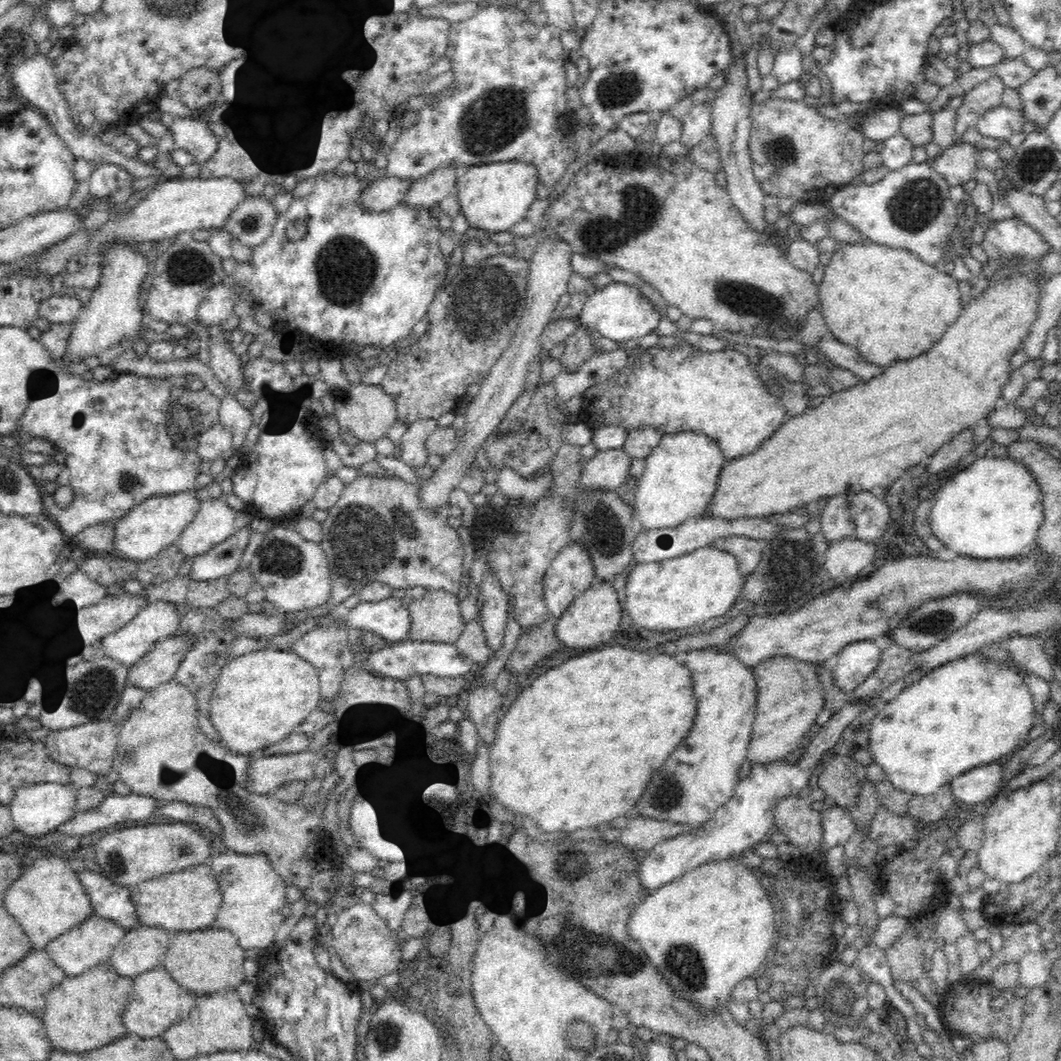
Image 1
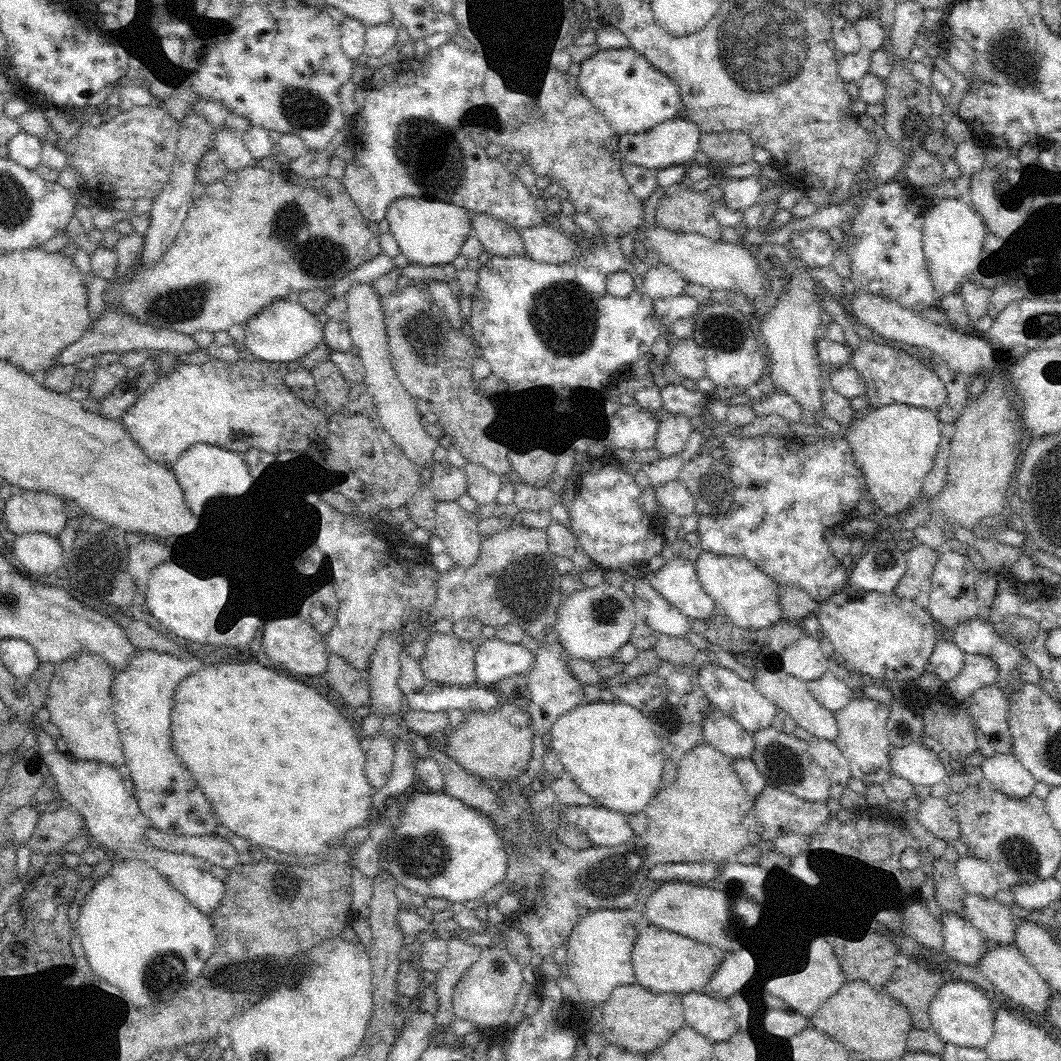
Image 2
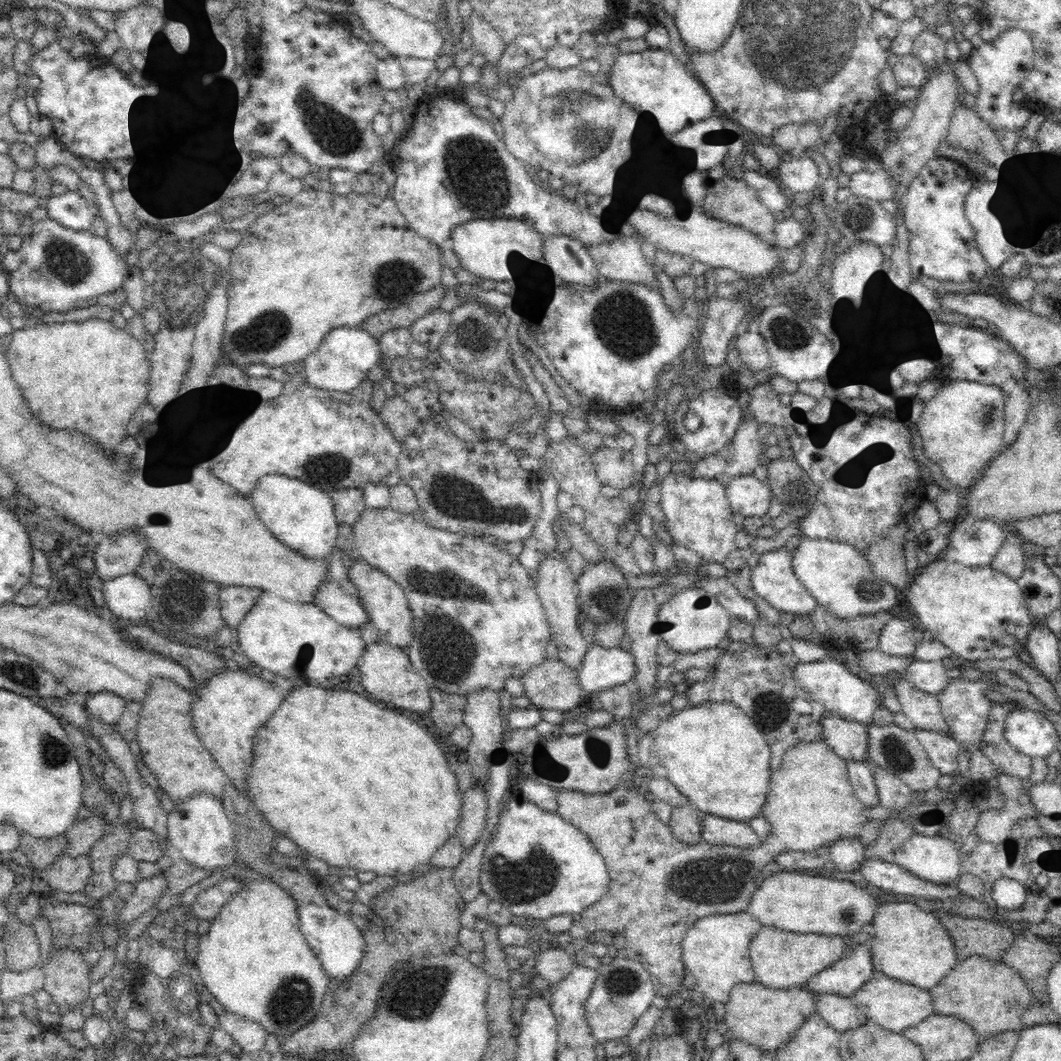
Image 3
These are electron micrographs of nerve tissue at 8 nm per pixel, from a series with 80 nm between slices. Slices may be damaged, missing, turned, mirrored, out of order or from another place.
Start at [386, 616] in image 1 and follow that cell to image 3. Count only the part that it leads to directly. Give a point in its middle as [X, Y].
[604, 669]

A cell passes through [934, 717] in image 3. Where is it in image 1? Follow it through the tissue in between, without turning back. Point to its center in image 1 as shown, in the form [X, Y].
[90, 624]

